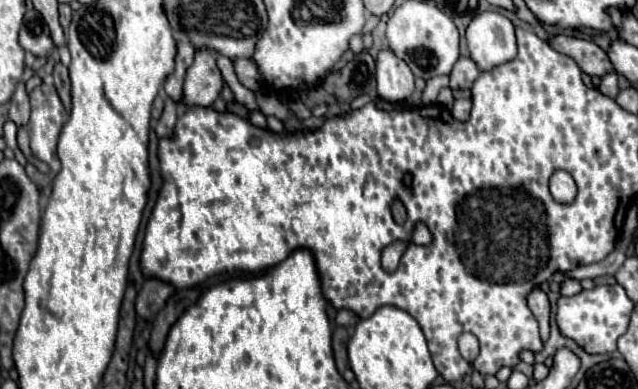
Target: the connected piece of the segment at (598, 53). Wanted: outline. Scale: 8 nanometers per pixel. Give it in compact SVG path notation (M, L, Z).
M558 35L554 37L554 41L550 43L556 51L572 57L578 67L588 73L588 75L604 75L608 71L614 71L606 51L602 51L596 43L592 41L584 41L584 39L572 39L572 37L564 37Z

